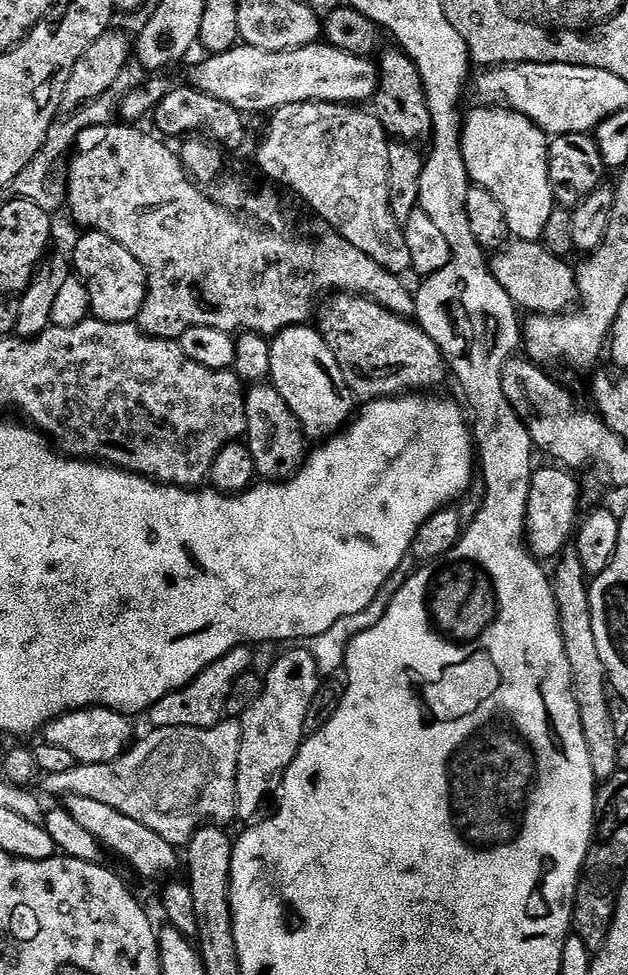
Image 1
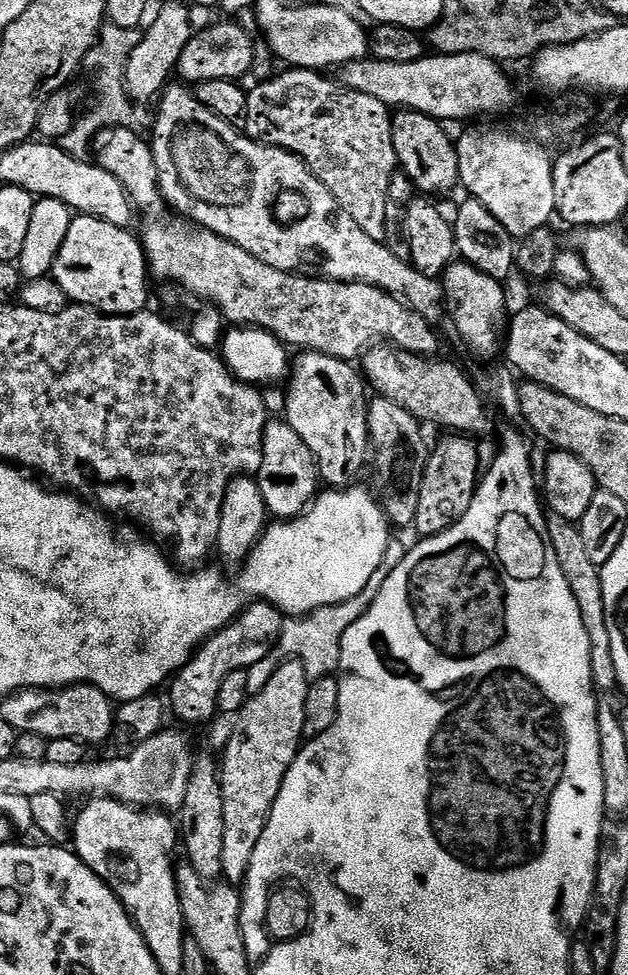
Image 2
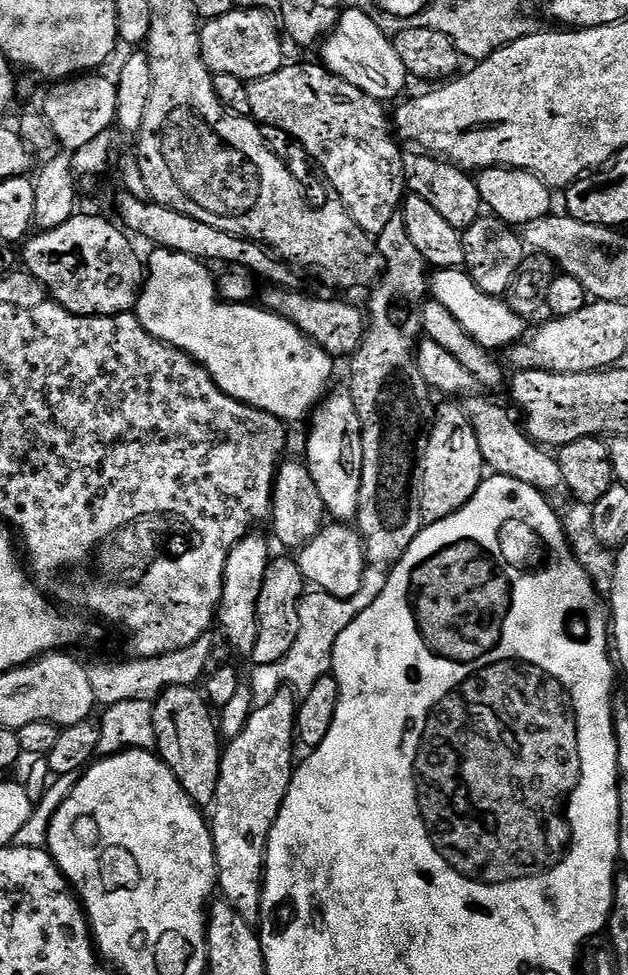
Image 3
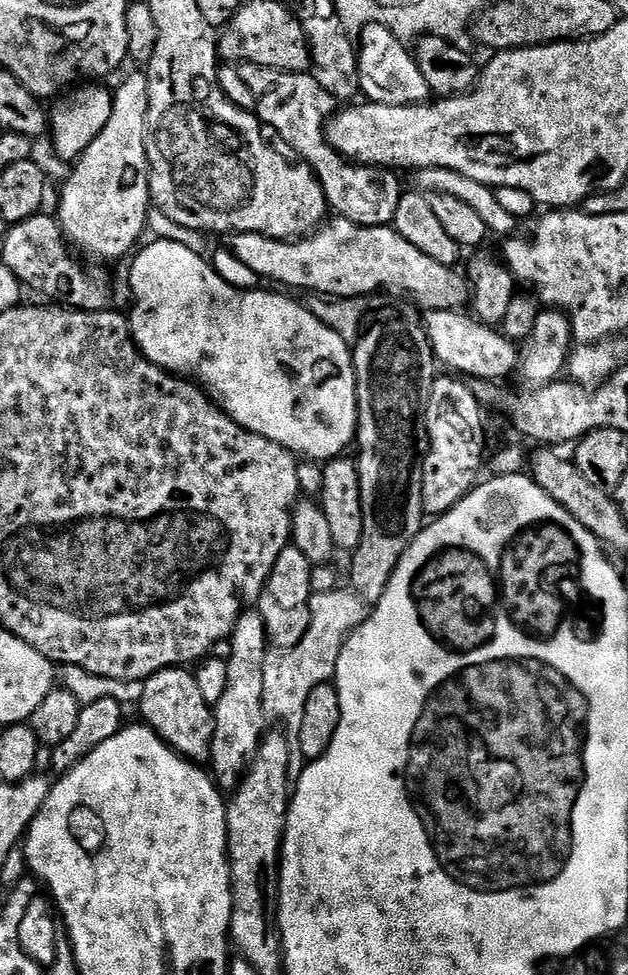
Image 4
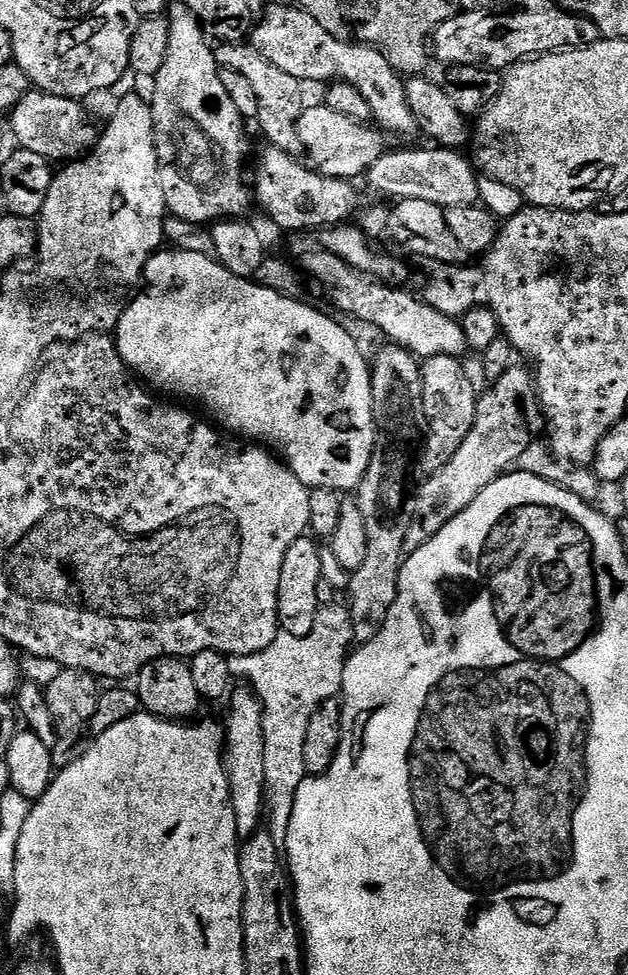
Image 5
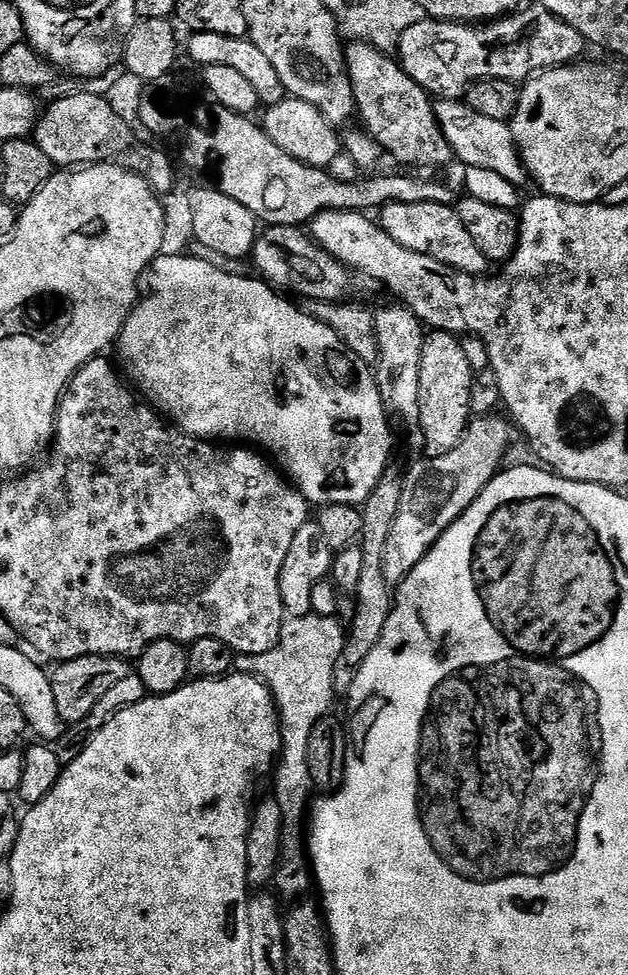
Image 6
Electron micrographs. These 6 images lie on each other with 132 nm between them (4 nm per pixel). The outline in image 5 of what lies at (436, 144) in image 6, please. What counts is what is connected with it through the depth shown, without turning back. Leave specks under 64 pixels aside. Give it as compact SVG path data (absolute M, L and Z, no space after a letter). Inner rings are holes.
M284 4L274 5L261 20L259 17L250 33L251 47L256 48L266 62L278 66L278 70L286 70L290 78L301 82L328 80L354 86L354 90L366 98L375 123L385 133L397 132L400 136L408 136L417 131L416 115L410 110L410 102L406 98L405 77L396 71L391 60L379 48L339 40L326 30L326 26L322 26L322 22L318 22L318 18L306 14L301 8Z

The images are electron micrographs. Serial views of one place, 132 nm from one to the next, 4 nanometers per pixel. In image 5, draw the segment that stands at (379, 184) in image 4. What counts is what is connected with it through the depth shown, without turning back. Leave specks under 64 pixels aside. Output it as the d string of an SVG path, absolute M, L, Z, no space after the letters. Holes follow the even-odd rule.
M221 43L215 49L216 63L221 68L233 68L238 74L243 74L252 85L255 96L258 98L258 114L255 119L260 123L264 131L267 143L274 148L280 148L283 152L296 154L301 151L300 139L296 133L296 123L300 121L302 103L300 104L301 81L290 78L286 70L278 70L266 58L258 54L258 50L247 43L239 44Z

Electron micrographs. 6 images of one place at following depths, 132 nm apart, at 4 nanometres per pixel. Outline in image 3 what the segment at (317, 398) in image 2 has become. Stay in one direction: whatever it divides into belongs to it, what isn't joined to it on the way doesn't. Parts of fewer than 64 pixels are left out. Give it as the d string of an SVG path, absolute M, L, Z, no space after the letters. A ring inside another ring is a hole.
M347 387L335 388L327 393L322 407L311 417L312 429L308 428L306 432L306 463L310 470L310 478L314 478L314 486L318 486L318 494L322 494L325 513L333 521L352 522L355 521L360 505L362 426L351 391Z

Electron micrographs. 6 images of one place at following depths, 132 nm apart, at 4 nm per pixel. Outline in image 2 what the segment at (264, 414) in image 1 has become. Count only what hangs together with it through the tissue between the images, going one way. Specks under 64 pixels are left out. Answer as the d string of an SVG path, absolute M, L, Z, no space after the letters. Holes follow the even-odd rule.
M269 419L262 442L262 466L256 471L254 479L262 490L269 513L280 522L303 516L316 499L322 484L316 471L316 459L310 446L298 438L298 430L291 428L287 419Z

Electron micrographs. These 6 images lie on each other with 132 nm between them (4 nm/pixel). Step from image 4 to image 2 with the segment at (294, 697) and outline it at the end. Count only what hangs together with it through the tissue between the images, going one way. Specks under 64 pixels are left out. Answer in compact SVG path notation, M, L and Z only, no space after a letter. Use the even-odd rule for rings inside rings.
M389 539L388 549L382 558L382 566L378 566L378 570L374 570L374 578L370 578L370 582L366 582L364 589L354 598L341 604L331 604L320 608L317 612L309 612L306 616L289 619L280 643L269 651L266 658L262 658L262 662L247 669L249 693L260 692L262 686L266 686L266 682L270 682L274 670L278 670L278 666L289 658L302 661L309 677L319 678L333 675L340 667L340 647L346 630L350 630L350 626L354 626L354 622L358 622L358 618L362 618L362 614L366 614L366 610L370 610L374 598L378 598L382 585L386 583L386 578L390 578L390 574L394 574L394 570L402 562L402 558L406 558L409 547L409 541Z

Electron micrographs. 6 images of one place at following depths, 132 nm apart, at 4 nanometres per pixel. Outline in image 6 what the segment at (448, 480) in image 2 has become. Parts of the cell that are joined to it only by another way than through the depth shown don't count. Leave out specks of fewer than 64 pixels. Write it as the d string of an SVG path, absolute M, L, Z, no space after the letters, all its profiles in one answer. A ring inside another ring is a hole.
M429 331L421 350L421 418L418 432L423 437L422 452L427 459L450 454L473 419L470 406L474 373L460 345L461 337L451 332Z

